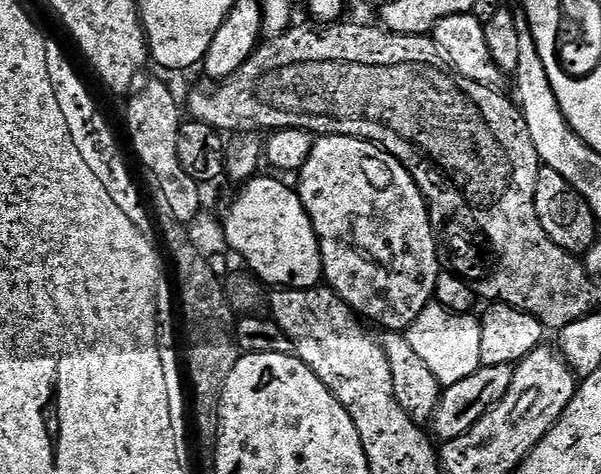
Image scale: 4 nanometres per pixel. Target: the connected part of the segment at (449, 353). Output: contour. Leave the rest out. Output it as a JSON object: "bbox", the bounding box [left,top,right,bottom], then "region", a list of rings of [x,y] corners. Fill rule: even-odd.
{"bbox":[406,303,482,387],"region":[[[430,303],[420,312],[418,319],[414,319],[414,323],[408,326],[406,336],[410,347],[414,347],[414,351],[418,354],[418,359],[422,359],[422,363],[426,363],[426,367],[430,367],[430,371],[434,371],[441,386],[447,387],[458,383],[462,379],[474,375],[482,367],[480,363],[482,331],[480,322],[475,316],[452,313],[440,304]]]}

